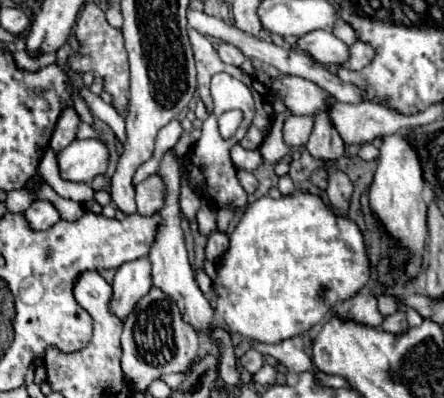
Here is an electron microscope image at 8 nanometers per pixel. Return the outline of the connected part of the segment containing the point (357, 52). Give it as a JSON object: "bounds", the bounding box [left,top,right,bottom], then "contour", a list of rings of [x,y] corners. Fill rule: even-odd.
{"bounds":[342,41,376,71],"contour":[[[356,41],[356,43],[350,47],[350,59],[348,59],[342,67],[352,69],[352,71],[360,71],[362,67],[366,67],[366,65],[374,59],[374,55],[376,55],[374,47],[370,47],[368,43]]]}

